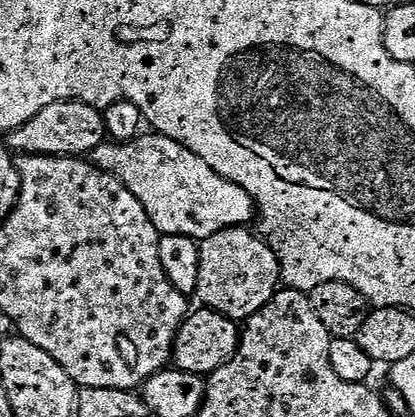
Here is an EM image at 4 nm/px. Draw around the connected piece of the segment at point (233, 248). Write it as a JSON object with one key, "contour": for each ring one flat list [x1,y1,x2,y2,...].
{"contour":[[229,227,199,243,201,269,197,273,195,295,208,311,216,311,236,321,245,321,263,308,281,287,279,258,266,238,258,239,243,227]]}

